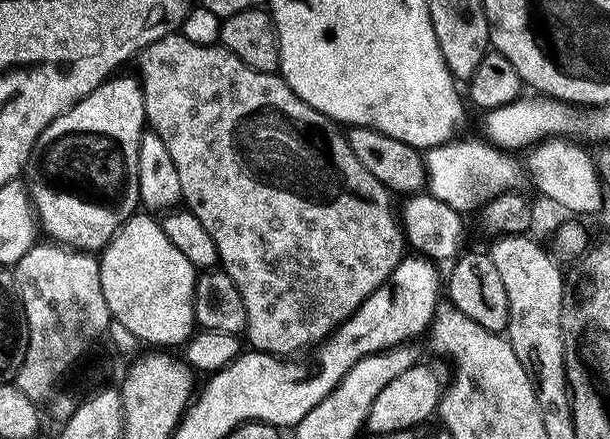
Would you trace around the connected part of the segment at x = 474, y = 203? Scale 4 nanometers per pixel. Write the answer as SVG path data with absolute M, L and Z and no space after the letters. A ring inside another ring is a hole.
M458 138L451 143L441 144L439 148L429 149L424 159L429 173L429 195L452 206L452 210L471 214L470 212L476 211L478 206L482 206L494 193L506 193L517 189L522 176L524 180L524 168L510 157L513 155L495 148L489 142L481 144L478 140L462 139Z

